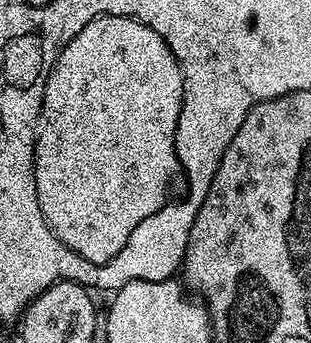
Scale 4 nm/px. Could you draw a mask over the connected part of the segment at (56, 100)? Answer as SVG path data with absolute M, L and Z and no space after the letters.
M103 16L97 17L83 28L63 48L56 58L51 72L47 76L47 84L41 101L41 111L37 117L35 128L35 152L33 153L33 171L35 172L35 192L39 200L39 208L51 228L51 232L63 245L79 252L83 260L91 264L107 264L127 244L127 236L135 232L138 224L143 224L147 216L155 216L159 208L170 201L169 185L173 177L178 177L179 163L175 152L175 128L179 124L179 112L183 108L183 92L185 82L182 80L181 66L177 57L167 47L166 41L154 29L147 28L131 17Z

